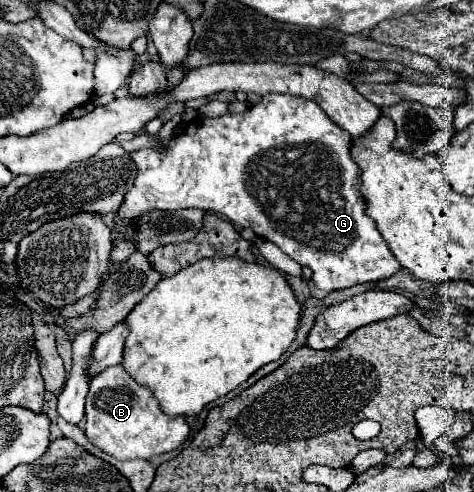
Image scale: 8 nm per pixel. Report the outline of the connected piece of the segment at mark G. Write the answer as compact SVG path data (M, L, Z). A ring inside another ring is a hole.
M268 93L258 105L248 107L238 115L196 117L196 121L188 123L164 151L138 149L130 153L136 163L136 179L132 189L124 195L124 205L120 205L114 215L122 227L120 237L112 241L106 275L114 273L132 253L136 253L134 235L138 231L138 219L144 213L194 207L222 213L240 227L252 227L258 237L276 243L300 265L308 265L312 269L312 281L324 291L340 291L392 277L400 269L400 263L388 251L376 223L364 213L360 169L350 157L350 139L352 137L348 137L320 105L296 95Z

